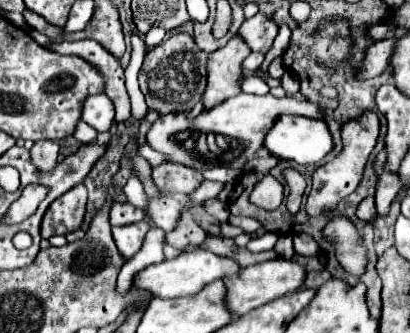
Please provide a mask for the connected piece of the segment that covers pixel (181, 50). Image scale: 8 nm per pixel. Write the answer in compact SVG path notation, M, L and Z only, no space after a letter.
M177 33L157 47L153 47L143 61L139 71L139 85L147 99L149 109L159 115L167 113L187 113L201 101L207 85L207 53L197 47L195 39L187 33Z

